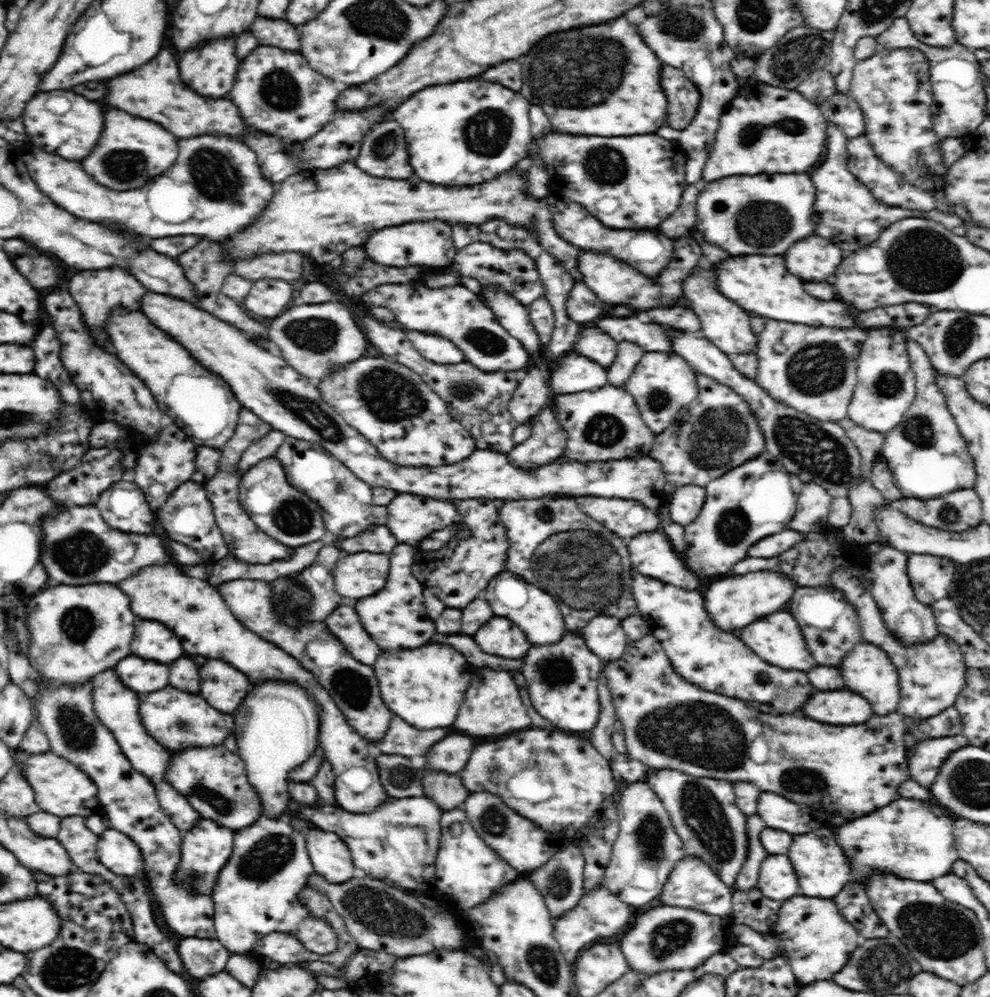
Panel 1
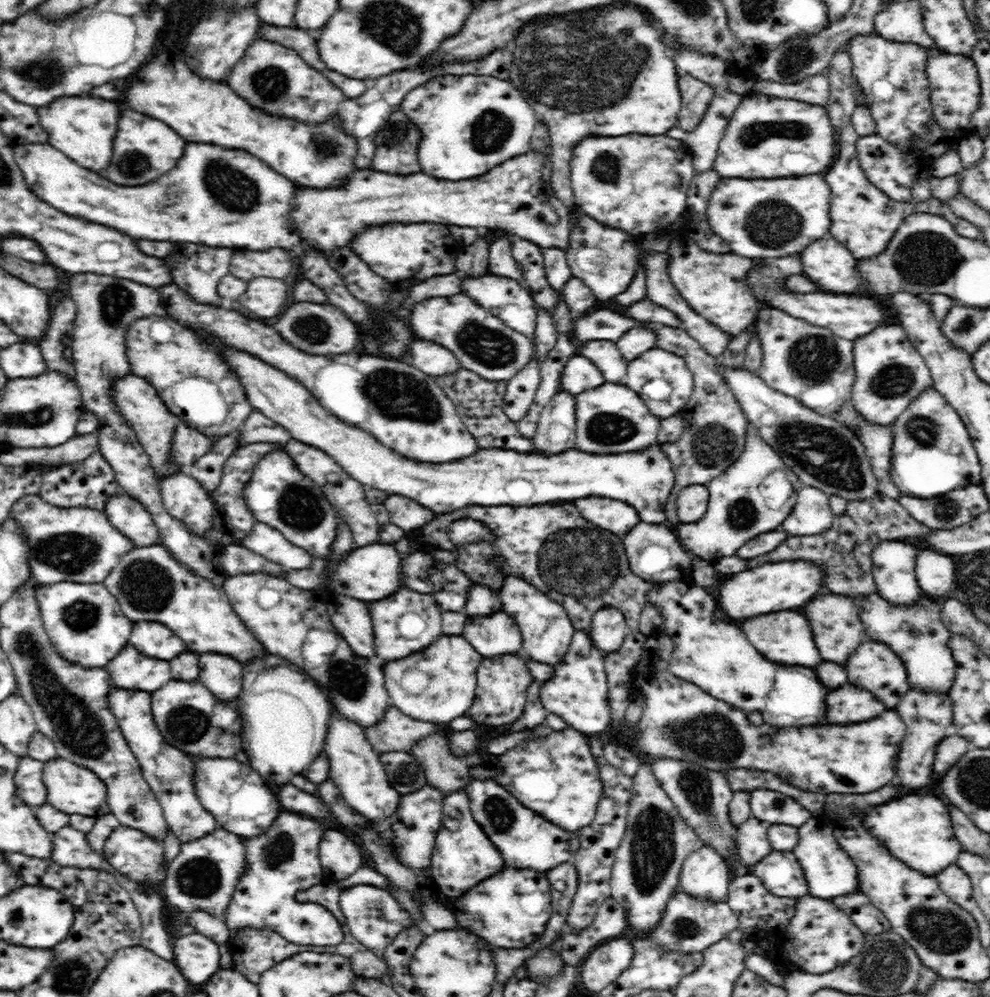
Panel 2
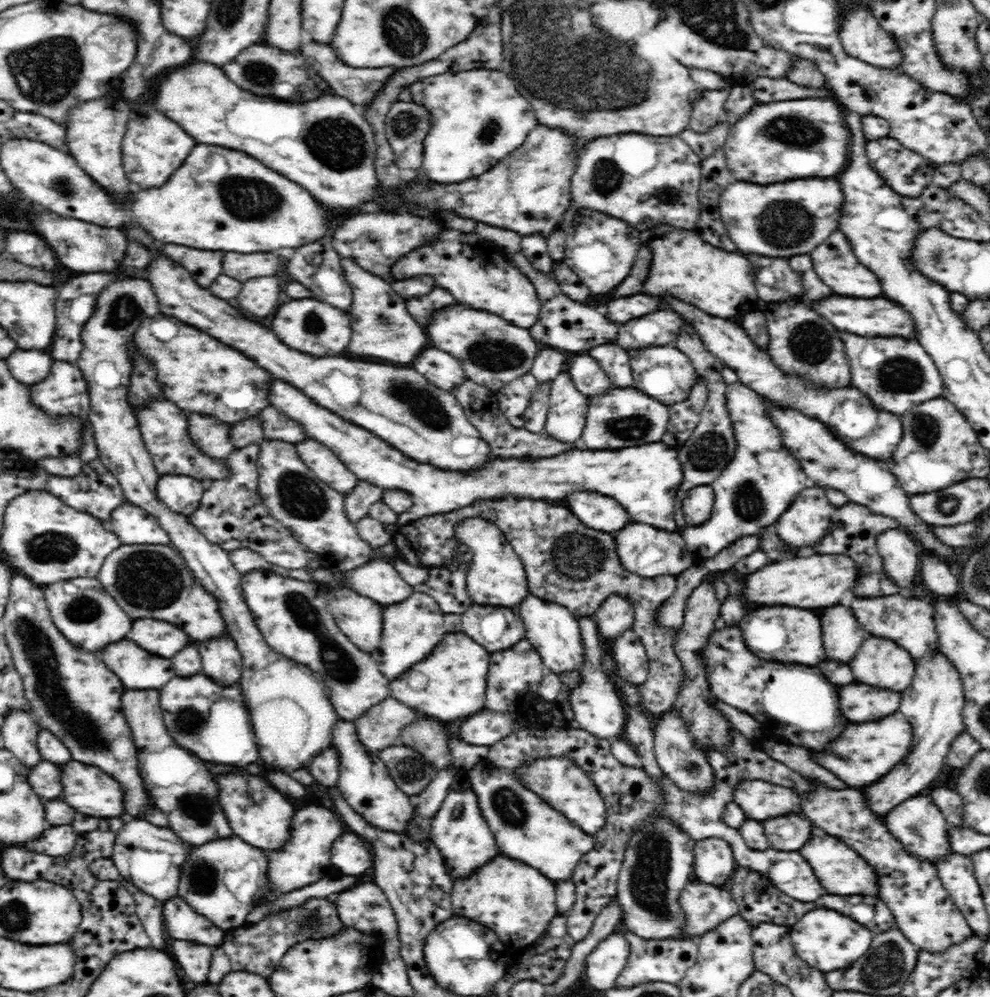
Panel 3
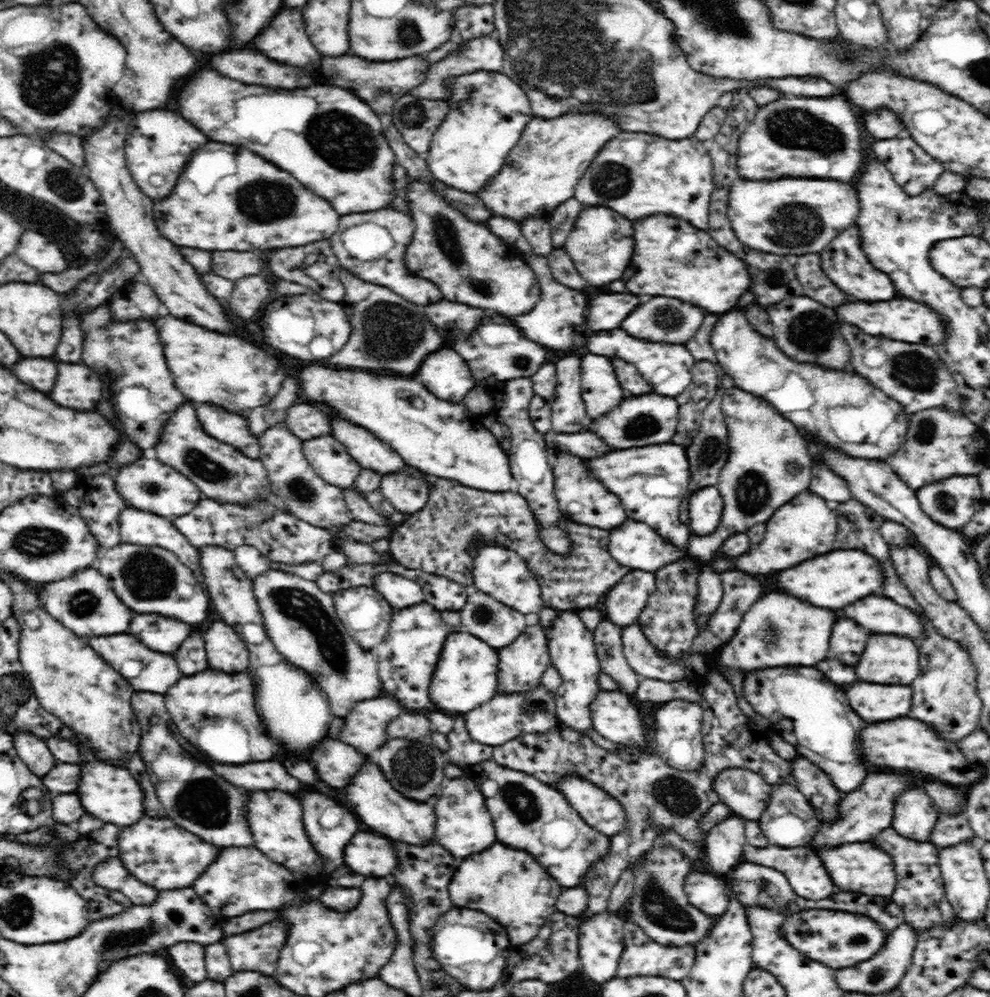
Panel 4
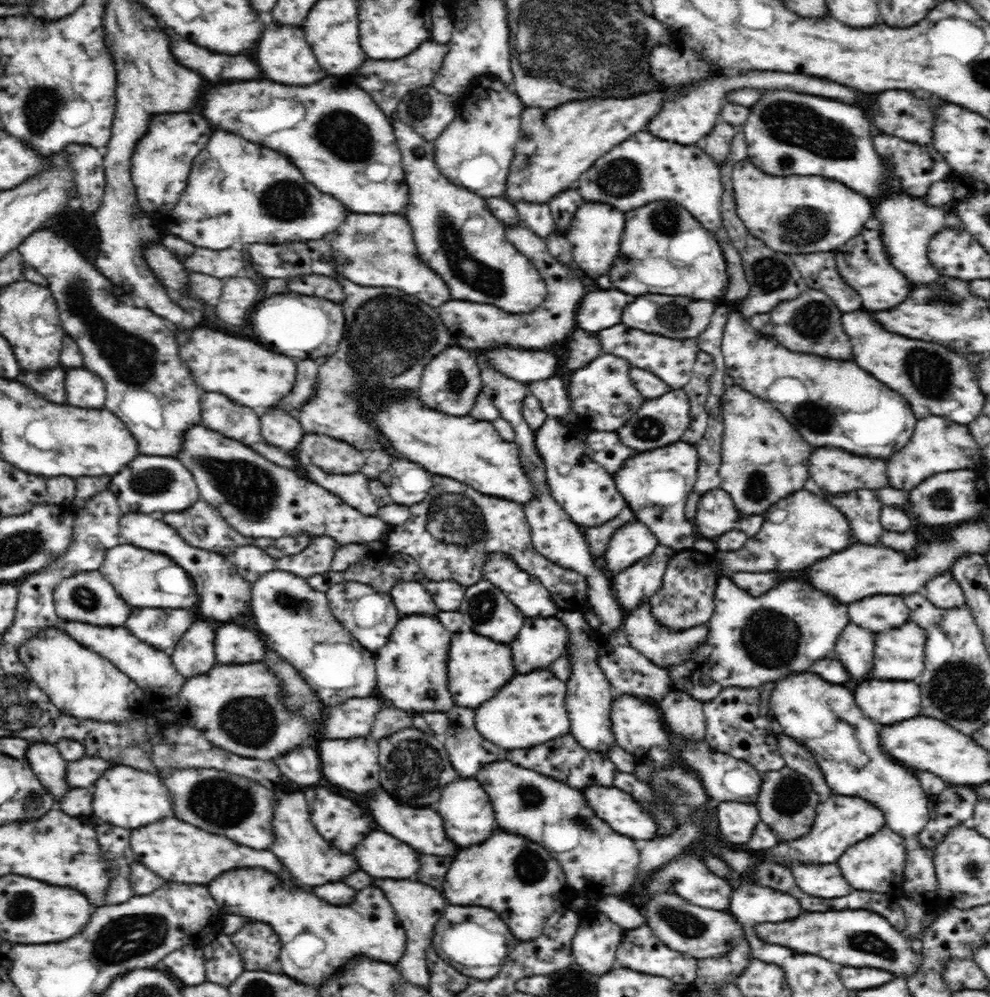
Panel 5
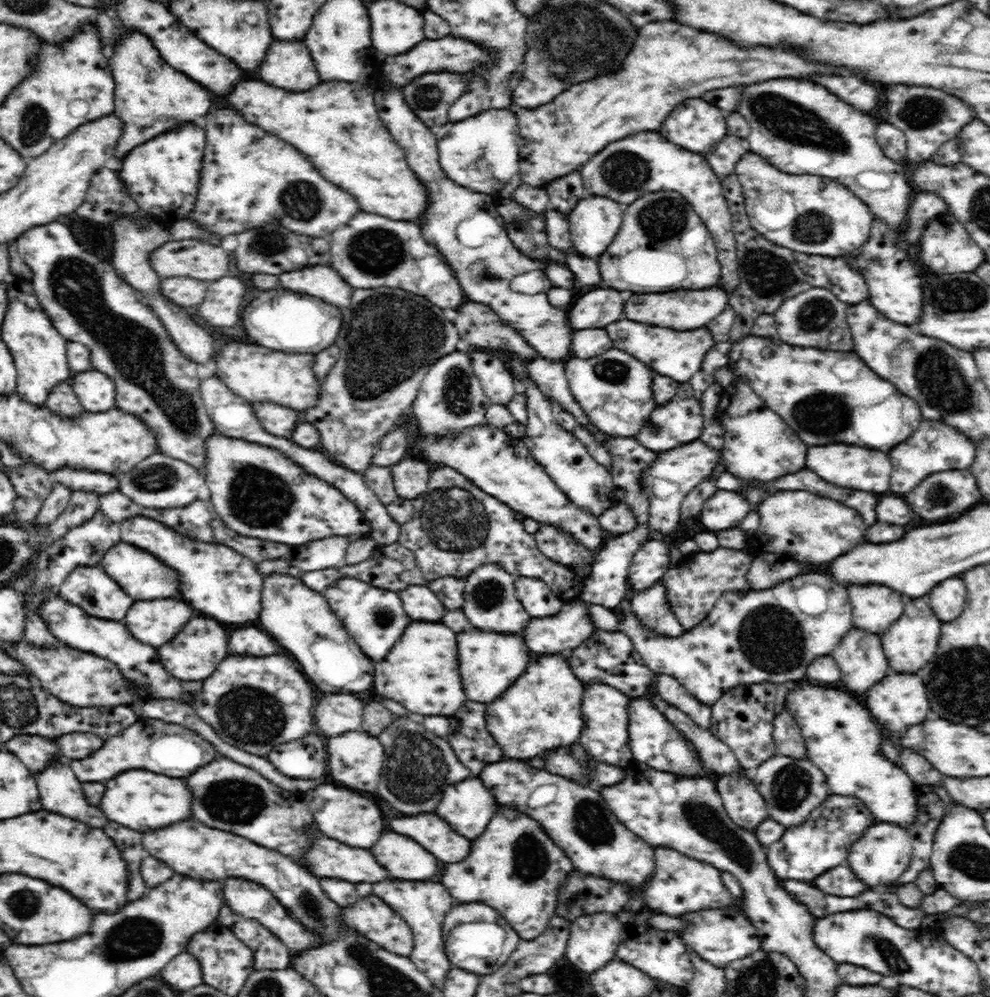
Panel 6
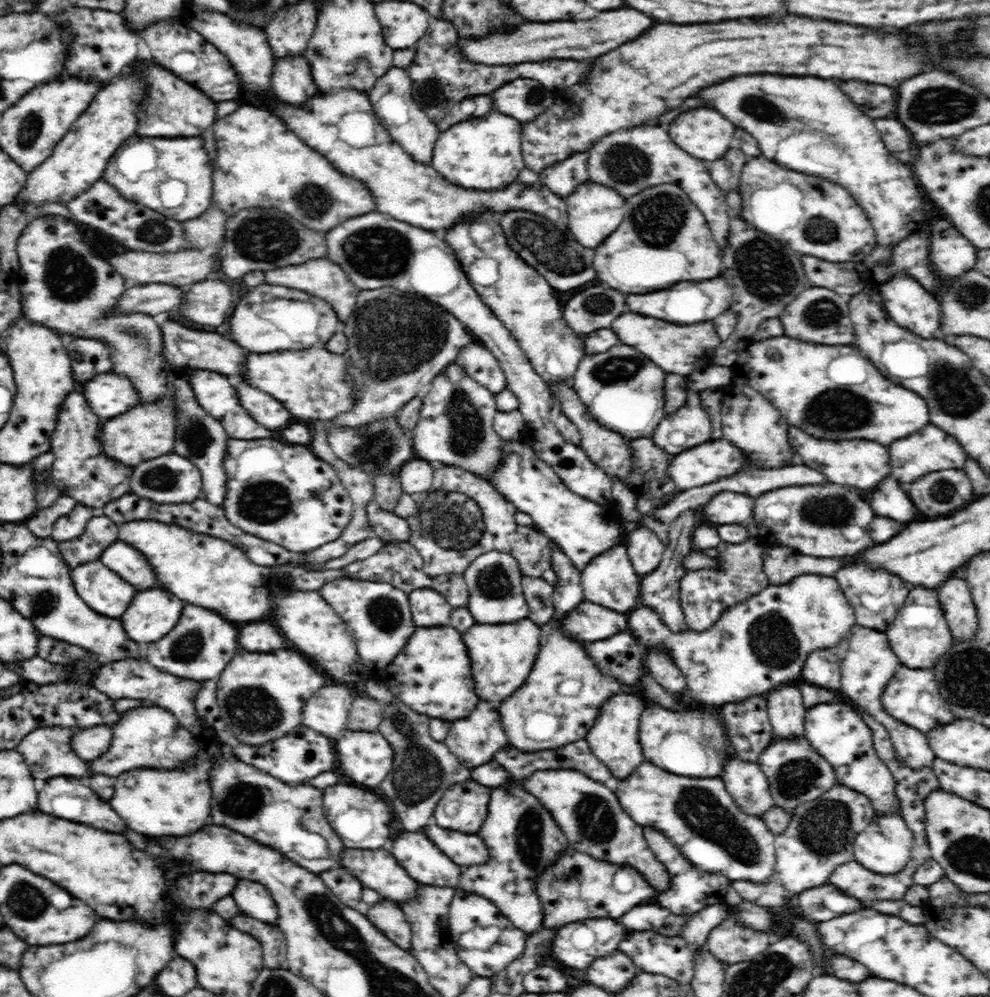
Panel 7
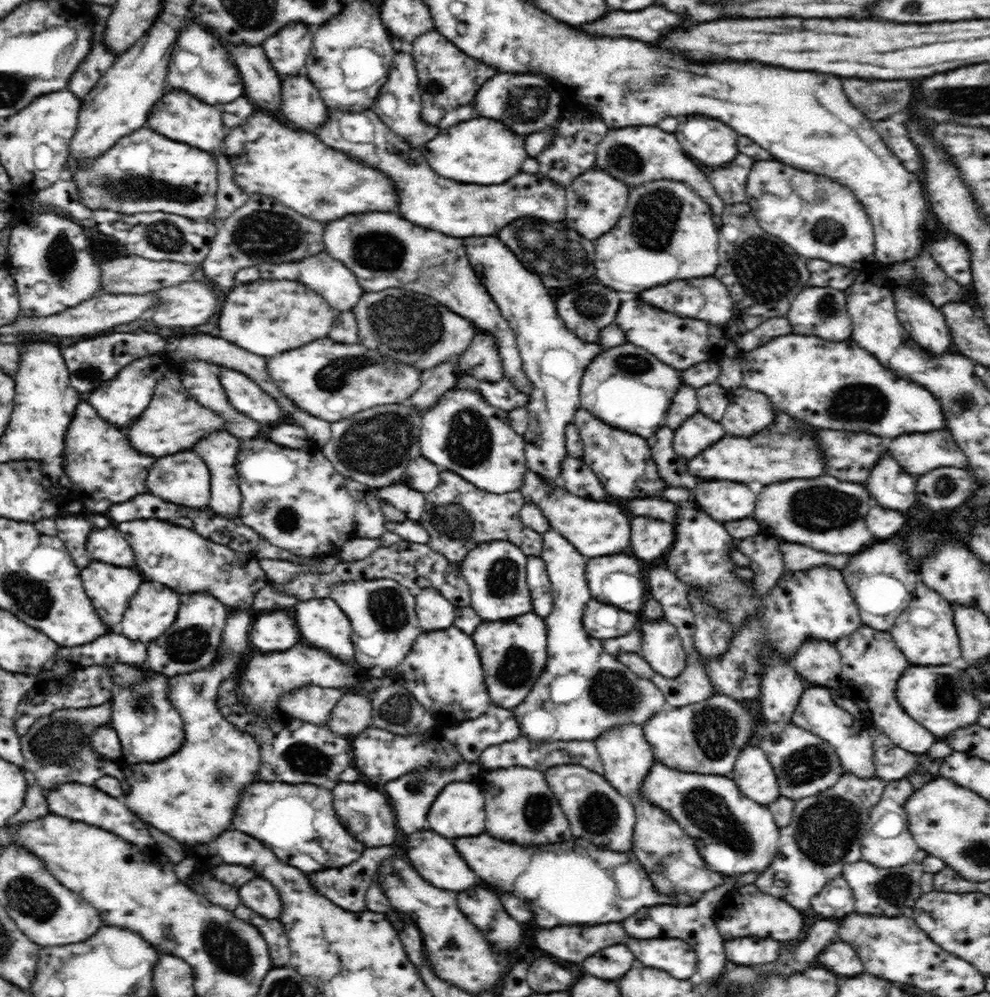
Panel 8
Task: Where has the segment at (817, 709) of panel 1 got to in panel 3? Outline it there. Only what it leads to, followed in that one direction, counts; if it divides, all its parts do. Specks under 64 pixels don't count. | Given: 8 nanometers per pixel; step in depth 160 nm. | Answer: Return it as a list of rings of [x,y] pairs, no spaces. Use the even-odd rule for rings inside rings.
[[[848,684],[840,688],[840,712],[850,722],[872,722],[896,712],[900,694],[872,688],[868,684]]]

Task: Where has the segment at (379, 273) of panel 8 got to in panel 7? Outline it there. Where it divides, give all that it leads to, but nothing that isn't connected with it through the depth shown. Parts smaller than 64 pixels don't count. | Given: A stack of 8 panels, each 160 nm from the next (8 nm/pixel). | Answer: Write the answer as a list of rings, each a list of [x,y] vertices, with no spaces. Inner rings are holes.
[[[368,212],[338,224],[326,233],[328,260],[336,260],[354,285],[361,291],[393,287],[403,292],[417,293],[440,304],[461,320],[476,340],[483,344],[499,361],[505,373],[507,388],[519,400],[519,411],[524,417],[524,439],[536,456],[543,460],[562,479],[570,491],[594,501],[613,506],[610,477],[588,456],[581,446],[568,442],[554,426],[552,418],[557,405],[546,382],[534,371],[525,352],[513,334],[496,318],[490,308],[474,292],[471,282],[462,271],[452,247],[444,244],[434,232],[412,228],[410,224],[394,220],[378,212]]]

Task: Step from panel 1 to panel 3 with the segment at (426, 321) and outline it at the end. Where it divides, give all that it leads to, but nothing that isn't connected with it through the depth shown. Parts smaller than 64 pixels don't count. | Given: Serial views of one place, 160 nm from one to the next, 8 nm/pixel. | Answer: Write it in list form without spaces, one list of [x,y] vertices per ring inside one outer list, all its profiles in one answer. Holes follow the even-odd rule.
[[[460,304],[434,312],[426,328],[428,336],[432,336],[432,344],[457,358],[467,378],[494,391],[530,373],[540,348],[540,343],[527,328],[513,325],[491,312],[460,308]]]

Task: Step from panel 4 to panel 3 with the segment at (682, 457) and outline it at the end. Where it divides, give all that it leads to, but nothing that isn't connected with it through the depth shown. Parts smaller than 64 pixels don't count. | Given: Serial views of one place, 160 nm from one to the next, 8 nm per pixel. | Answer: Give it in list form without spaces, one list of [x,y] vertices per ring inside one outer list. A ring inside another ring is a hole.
[[[273,377],[267,392],[270,396],[274,394],[272,398],[268,398],[268,405],[276,407],[280,412],[284,412],[284,415],[296,420],[296,423],[300,423],[304,427],[304,438],[314,439],[330,449],[360,481],[366,481],[382,490],[408,488],[408,492],[412,492],[414,506],[409,512],[398,516],[398,526],[418,520],[420,517],[456,512],[456,509],[466,508],[466,506],[460,506],[460,504],[472,504],[472,500],[498,500],[504,499],[504,496],[510,496],[510,494],[504,494],[504,492],[516,492],[516,496],[532,496],[532,500],[552,500],[553,503],[558,503],[558,500],[560,500],[560,503],[562,503],[564,498],[560,498],[560,496],[567,497],[568,492],[576,492],[576,488],[580,488],[580,492],[592,490],[592,492],[600,492],[604,496],[612,496],[626,508],[626,512],[636,523],[652,524],[660,530],[670,530],[670,532],[680,531],[680,528],[674,522],[674,502],[676,492],[682,484],[683,472],[676,448],[668,446],[662,441],[622,448],[622,450],[610,450],[610,452],[606,452],[606,450],[596,450],[596,452],[594,450],[568,450],[568,452],[562,452],[562,454],[548,458],[548,460],[546,458],[538,458],[538,460],[520,460],[520,458],[496,460],[496,464],[494,462],[482,464],[480,468],[486,468],[486,464],[492,464],[492,468],[488,468],[488,472],[482,470],[480,476],[452,476],[454,471],[446,472],[437,467],[428,468],[431,465],[414,462],[404,453],[398,452],[396,448],[390,448],[386,441],[378,438],[369,430],[358,428],[358,426],[350,424],[350,421],[340,418],[328,408],[318,406],[299,388],[286,383],[284,380]]]

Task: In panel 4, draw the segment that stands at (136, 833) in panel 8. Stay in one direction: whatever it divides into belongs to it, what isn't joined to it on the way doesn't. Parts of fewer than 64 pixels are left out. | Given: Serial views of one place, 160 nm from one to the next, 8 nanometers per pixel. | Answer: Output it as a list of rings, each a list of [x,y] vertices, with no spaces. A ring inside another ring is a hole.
[[[19,731],[13,736],[13,753],[17,754],[33,774],[42,778],[50,773],[58,763],[50,752],[44,739],[26,731]]]

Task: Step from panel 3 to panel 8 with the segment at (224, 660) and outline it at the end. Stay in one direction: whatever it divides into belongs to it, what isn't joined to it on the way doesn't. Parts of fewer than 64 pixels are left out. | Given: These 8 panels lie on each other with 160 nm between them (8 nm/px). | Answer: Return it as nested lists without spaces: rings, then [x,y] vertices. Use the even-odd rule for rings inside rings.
[[[284,609],[269,611],[254,619],[248,640],[257,652],[284,652],[301,642],[294,618]]]

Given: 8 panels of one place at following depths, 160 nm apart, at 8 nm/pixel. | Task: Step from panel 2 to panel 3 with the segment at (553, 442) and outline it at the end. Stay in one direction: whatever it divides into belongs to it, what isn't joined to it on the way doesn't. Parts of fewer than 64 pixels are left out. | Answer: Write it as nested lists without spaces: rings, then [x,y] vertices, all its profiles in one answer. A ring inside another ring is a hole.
[[[566,370],[551,382],[550,410],[546,433],[562,442],[575,445],[582,436],[588,397],[576,390]]]

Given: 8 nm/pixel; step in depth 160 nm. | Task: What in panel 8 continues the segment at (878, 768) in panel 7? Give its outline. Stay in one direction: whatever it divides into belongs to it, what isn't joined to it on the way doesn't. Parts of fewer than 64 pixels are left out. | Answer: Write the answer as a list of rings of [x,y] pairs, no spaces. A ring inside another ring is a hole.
[[[808,686],[801,694],[800,704],[797,704],[796,712],[792,716],[793,725],[799,726],[808,732],[815,734],[821,740],[828,742],[836,751],[843,771],[854,774],[861,780],[878,778],[876,764],[873,761],[873,742],[870,728],[864,726],[860,720],[856,720],[846,710],[836,706],[830,692],[826,688],[814,688]]]

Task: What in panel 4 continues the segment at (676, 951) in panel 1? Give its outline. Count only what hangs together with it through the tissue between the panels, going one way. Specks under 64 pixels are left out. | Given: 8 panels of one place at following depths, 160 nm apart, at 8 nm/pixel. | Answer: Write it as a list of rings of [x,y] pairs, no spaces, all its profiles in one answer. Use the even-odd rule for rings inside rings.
[[[711,872],[688,873],[684,885],[689,903],[708,916],[722,916],[730,904],[728,888],[722,876]]]

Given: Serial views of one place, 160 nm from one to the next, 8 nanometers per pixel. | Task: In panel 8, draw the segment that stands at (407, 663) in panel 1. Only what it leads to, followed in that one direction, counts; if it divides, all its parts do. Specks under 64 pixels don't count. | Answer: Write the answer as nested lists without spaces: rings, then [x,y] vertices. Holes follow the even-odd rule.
[[[536,613],[508,617],[504,622],[484,622],[476,628],[472,638],[480,652],[484,683],[491,703],[500,708],[514,709],[526,699],[540,672],[546,666],[547,624]]]

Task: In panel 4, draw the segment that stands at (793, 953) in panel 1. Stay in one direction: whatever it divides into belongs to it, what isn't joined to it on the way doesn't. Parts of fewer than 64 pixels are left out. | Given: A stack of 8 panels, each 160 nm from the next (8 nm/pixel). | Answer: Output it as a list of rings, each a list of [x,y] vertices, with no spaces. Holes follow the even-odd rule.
[[[804,910],[786,918],[782,930],[785,939],[798,952],[833,969],[848,968],[872,958],[887,940],[887,935],[874,920],[834,910]]]

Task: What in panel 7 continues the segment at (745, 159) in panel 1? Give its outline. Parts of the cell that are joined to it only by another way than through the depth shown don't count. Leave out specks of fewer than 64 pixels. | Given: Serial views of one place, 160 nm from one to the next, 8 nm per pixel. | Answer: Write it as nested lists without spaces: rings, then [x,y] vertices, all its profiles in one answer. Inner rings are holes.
[[[754,74],[754,76],[738,76],[734,80],[726,80],[718,86],[712,86],[712,88],[706,88],[700,92],[700,98],[706,100],[706,104],[710,104],[712,108],[716,108],[718,112],[722,112],[730,122],[734,122],[736,126],[748,130],[760,144],[760,150],[764,157],[768,160],[774,161],[781,167],[788,168],[788,170],[796,170],[796,172],[802,172],[802,174],[812,174],[812,176],[828,176],[830,182],[843,186],[856,200],[857,203],[863,208],[863,211],[867,214],[870,223],[874,230],[876,230],[876,241],[878,245],[882,247],[896,247],[898,242],[905,240],[910,234],[922,232],[925,235],[929,232],[929,227],[932,226],[932,222],[935,222],[934,216],[928,218],[926,214],[928,212],[928,206],[926,202],[922,200],[922,194],[920,194],[920,186],[915,177],[915,172],[912,171],[910,165],[904,165],[904,163],[898,160],[895,156],[891,155],[891,152],[886,148],[880,131],[874,126],[874,122],[864,116],[864,112],[858,110],[856,104],[850,102],[850,98],[836,86],[832,84],[830,80],[824,80],[824,78],[814,78],[814,76],[780,76],[780,74]]]

